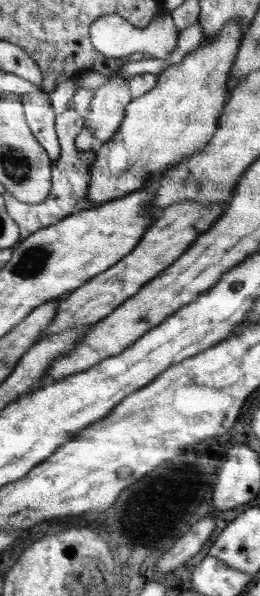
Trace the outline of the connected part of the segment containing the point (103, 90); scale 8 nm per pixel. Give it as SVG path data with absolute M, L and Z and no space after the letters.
M110 76L101 87L94 90L84 123L85 128L94 133L98 146L108 142L117 133L125 117L125 108L131 100L129 83L119 76Z

